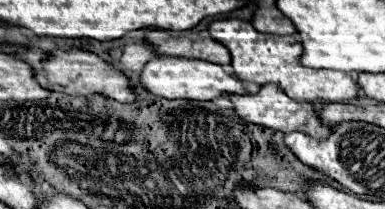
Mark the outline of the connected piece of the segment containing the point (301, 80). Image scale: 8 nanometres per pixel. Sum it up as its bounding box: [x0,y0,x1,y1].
[209,19,359,103]

